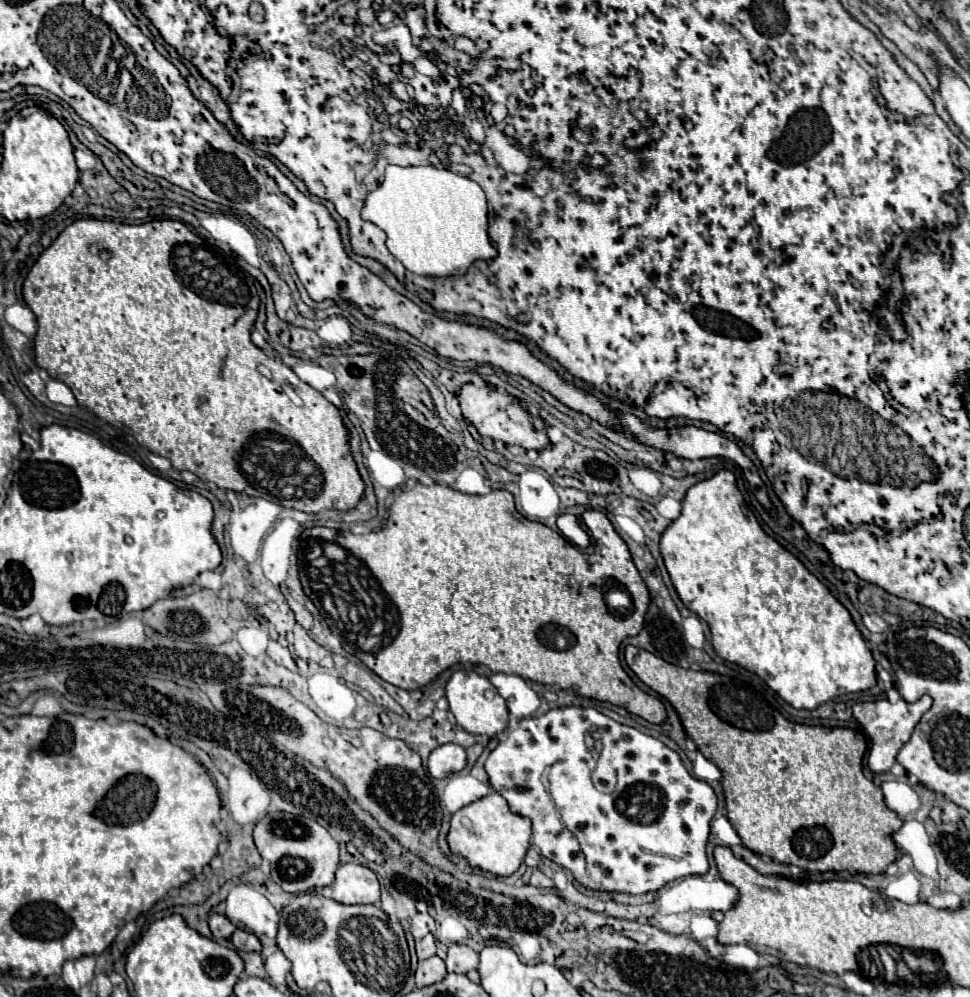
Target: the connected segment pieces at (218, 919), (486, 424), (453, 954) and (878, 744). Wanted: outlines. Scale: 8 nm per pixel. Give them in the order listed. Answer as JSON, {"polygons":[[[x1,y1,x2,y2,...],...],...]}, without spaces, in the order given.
{"polygons":[[[212,913,208,917,208,925,210,925,210,931,216,939,220,939,220,937,228,939,236,931,236,925,226,915,220,915,220,913]],[[472,383,464,385,456,395,462,407,462,415,468,423,476,427,476,431,492,441,504,441,506,445,518,445,522,449,542,451,550,439,546,435,546,425,540,417,532,419,532,415,520,405,520,401,508,393,500,393,490,387,476,387]],[[452,943,448,947,448,957,446,957,448,973,468,973,478,967,478,953,474,949,470,951,456,951,456,949,470,949,470,947,462,943]],[[924,695,916,703,906,703,904,699,900,699,898,703,890,703,890,701,882,699,882,701,874,701,874,703,856,703,854,705,854,717,862,725,862,729,866,731,866,735,870,737,868,765,870,765,870,769,874,773,886,773,886,771,890,771,890,767,896,761,898,751,910,739,916,723,930,709,930,705,932,705,932,699,928,695]]]}

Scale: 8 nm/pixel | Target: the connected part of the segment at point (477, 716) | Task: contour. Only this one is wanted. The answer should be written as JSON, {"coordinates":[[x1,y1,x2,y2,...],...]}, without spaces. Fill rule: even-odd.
{"coordinates":[[456,671,446,683,446,699,450,703,450,713,454,715,456,723,468,733,494,737,500,731,504,731,508,725,506,701,502,701,500,693,494,689,494,685,486,677,474,671]]}

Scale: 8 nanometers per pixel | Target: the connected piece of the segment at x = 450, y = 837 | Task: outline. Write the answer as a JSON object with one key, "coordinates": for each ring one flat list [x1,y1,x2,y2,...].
{"coordinates":[[490,793,452,815,446,841,450,851,458,857,464,857,470,867,488,871,496,877,508,877,522,865,530,847,530,833,530,821,526,817,514,815,502,795]]}

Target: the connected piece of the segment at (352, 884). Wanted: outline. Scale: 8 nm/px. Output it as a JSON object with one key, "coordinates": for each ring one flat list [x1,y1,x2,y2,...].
{"coordinates":[[346,863,336,871,336,879,332,883,332,899,344,905,356,903,378,903,380,901,380,883,364,865]]}

